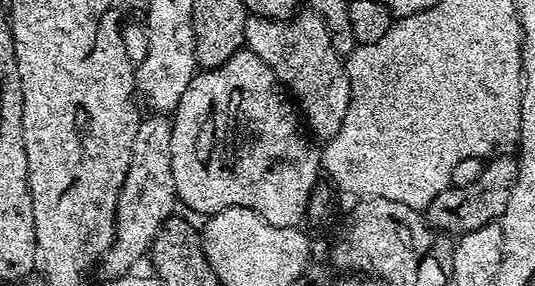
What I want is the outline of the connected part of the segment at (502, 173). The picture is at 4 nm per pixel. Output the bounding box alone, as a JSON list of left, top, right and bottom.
[423,155,517,235]

